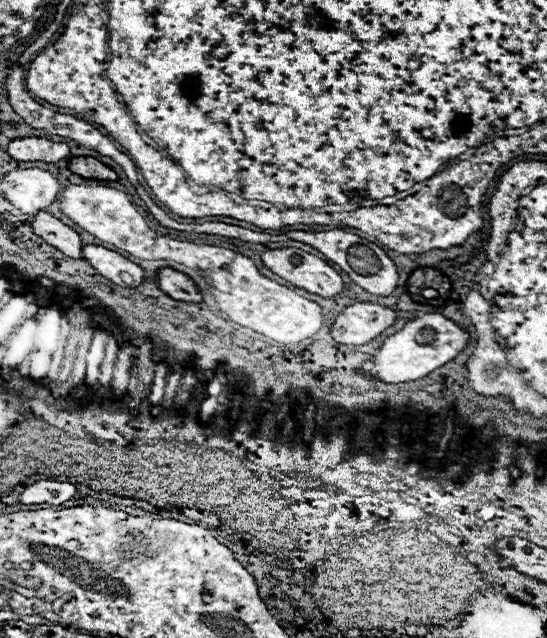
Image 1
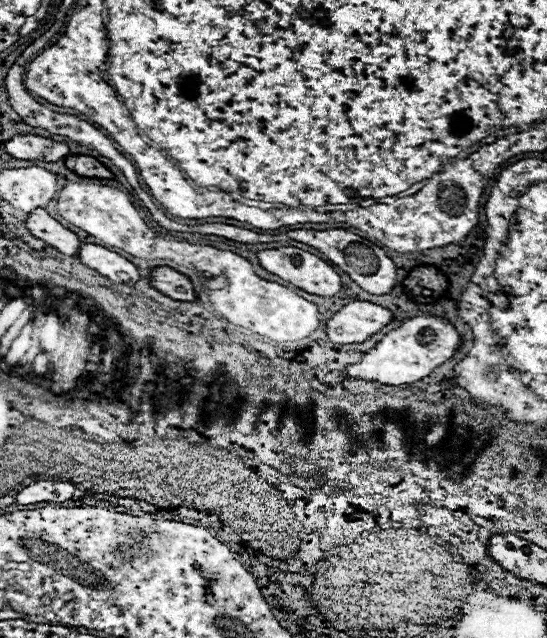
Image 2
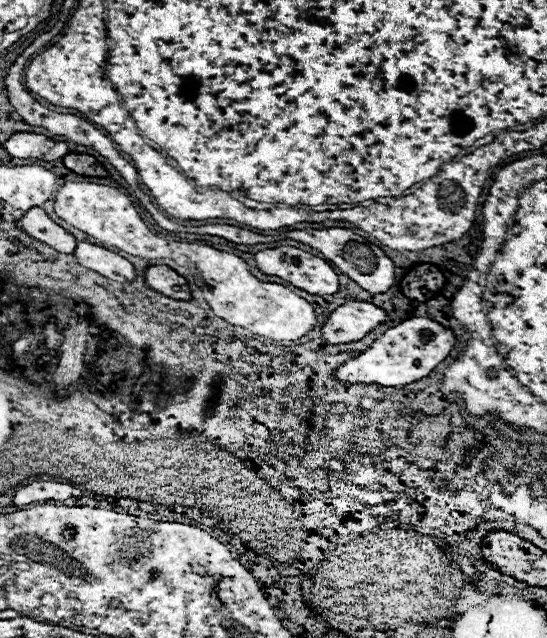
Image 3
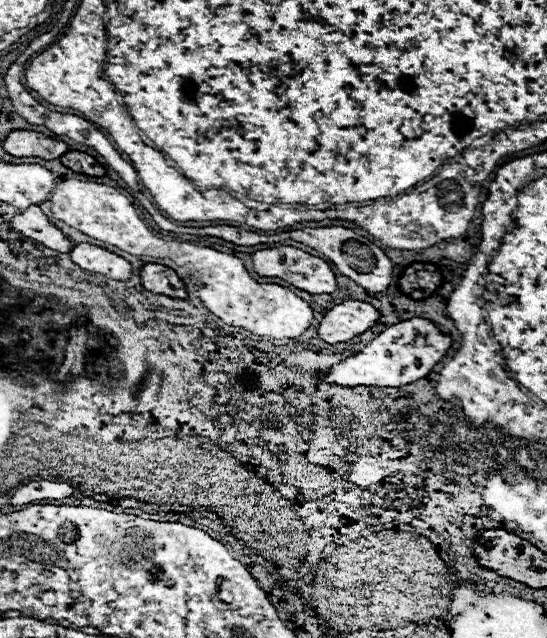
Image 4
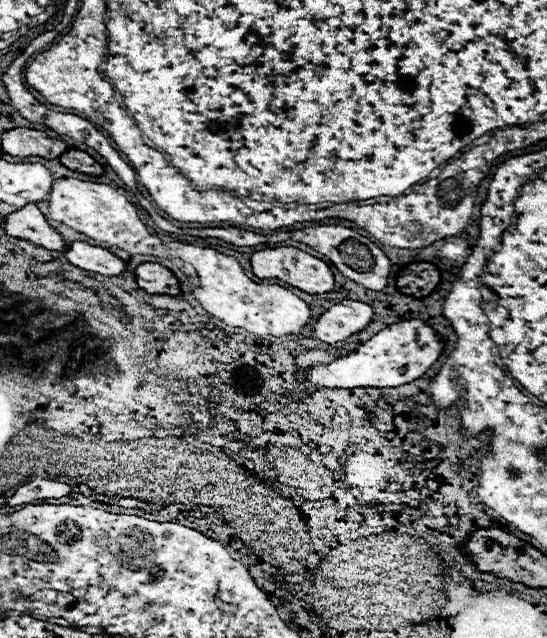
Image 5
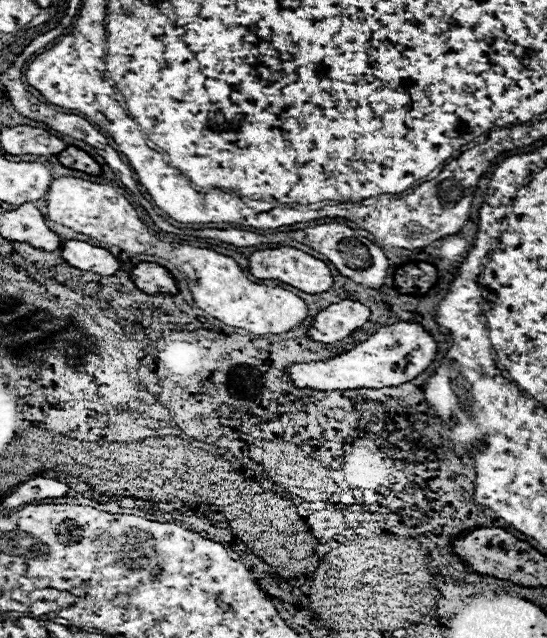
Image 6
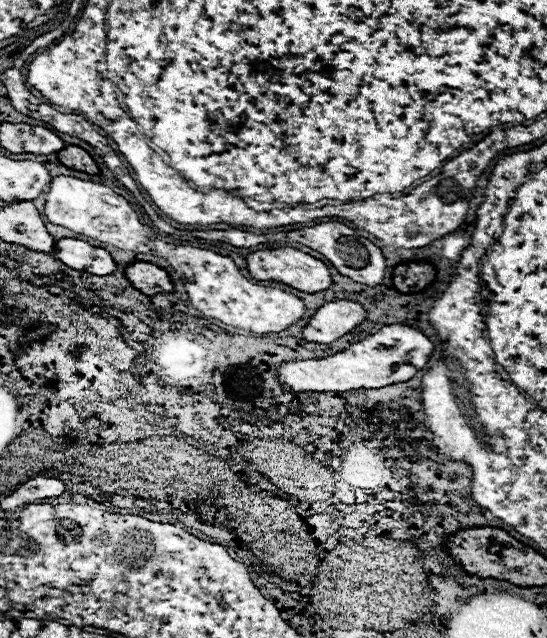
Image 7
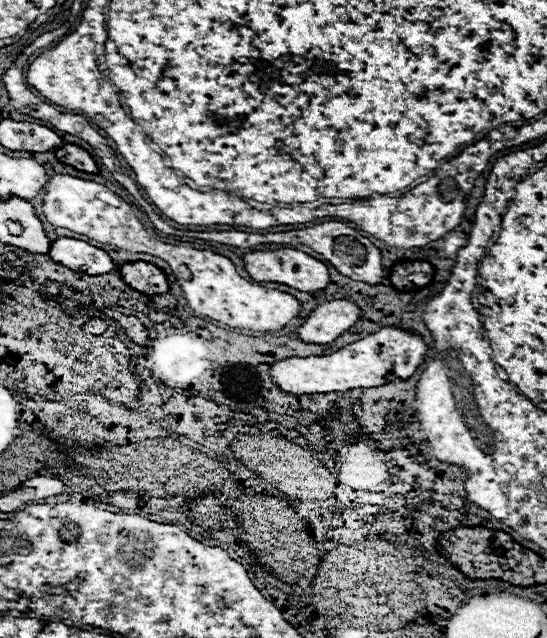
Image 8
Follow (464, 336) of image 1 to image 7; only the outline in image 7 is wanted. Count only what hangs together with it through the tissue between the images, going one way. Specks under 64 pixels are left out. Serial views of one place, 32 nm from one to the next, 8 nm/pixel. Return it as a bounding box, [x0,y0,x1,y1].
[278,324,434,392]

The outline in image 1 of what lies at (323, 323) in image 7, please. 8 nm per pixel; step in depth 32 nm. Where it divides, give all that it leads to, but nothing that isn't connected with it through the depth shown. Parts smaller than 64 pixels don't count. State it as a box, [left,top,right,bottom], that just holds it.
[332,302,396,346]

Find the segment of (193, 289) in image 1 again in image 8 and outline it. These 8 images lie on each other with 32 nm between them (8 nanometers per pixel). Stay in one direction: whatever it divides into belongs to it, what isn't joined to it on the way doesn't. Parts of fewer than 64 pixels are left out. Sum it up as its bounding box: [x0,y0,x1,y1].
[120,262,170,296]

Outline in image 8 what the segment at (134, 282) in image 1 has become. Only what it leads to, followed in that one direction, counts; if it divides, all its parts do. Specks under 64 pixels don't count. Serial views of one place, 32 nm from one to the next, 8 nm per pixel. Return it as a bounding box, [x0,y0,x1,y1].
[48,238,116,276]

